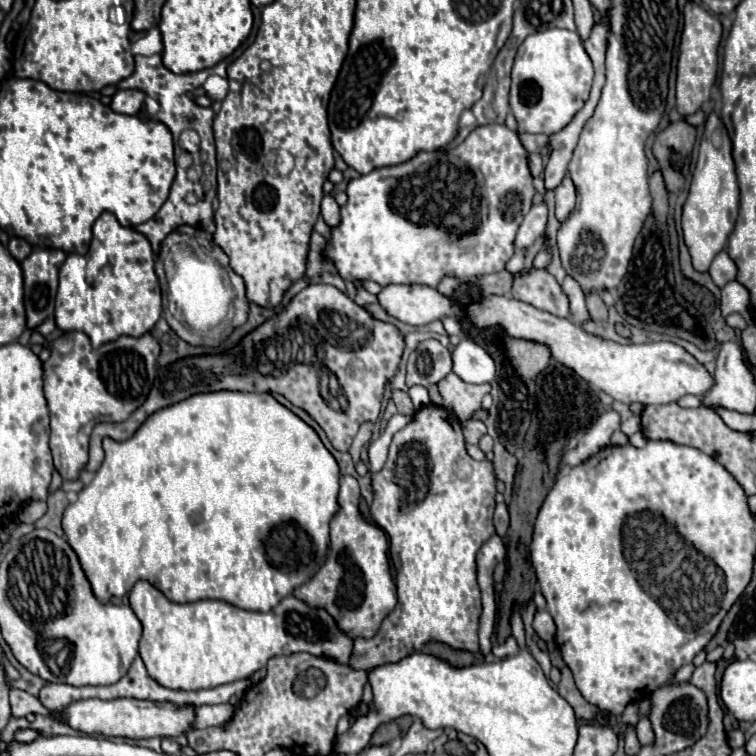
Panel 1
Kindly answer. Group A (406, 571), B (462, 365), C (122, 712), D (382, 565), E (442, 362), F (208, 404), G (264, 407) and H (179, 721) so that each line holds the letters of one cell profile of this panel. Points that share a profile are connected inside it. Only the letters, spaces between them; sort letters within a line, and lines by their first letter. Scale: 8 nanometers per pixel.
A
B
C H
D
E
F G

